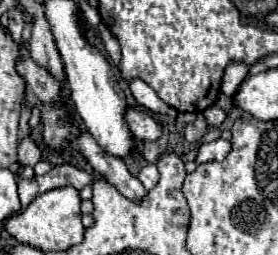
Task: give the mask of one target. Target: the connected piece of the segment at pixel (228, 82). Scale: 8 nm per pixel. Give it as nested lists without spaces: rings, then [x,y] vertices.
[[[230,62],[230,64],[226,66],[224,76],[222,76],[222,92],[224,92],[226,96],[234,96],[238,84],[246,78],[248,70],[250,70],[250,68],[248,68],[244,62]]]

